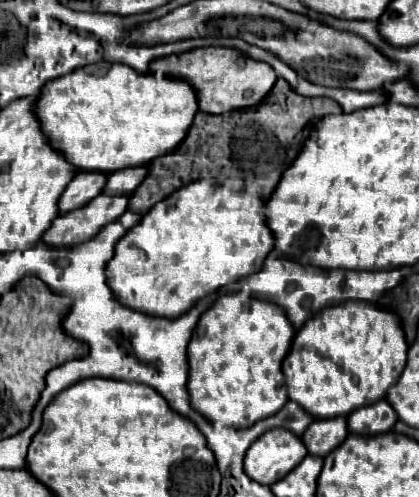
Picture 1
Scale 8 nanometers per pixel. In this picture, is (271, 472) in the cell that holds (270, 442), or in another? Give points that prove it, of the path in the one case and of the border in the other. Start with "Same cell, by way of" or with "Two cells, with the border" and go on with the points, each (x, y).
Same cell, by way of (269, 453), (261, 479), (270, 474)

